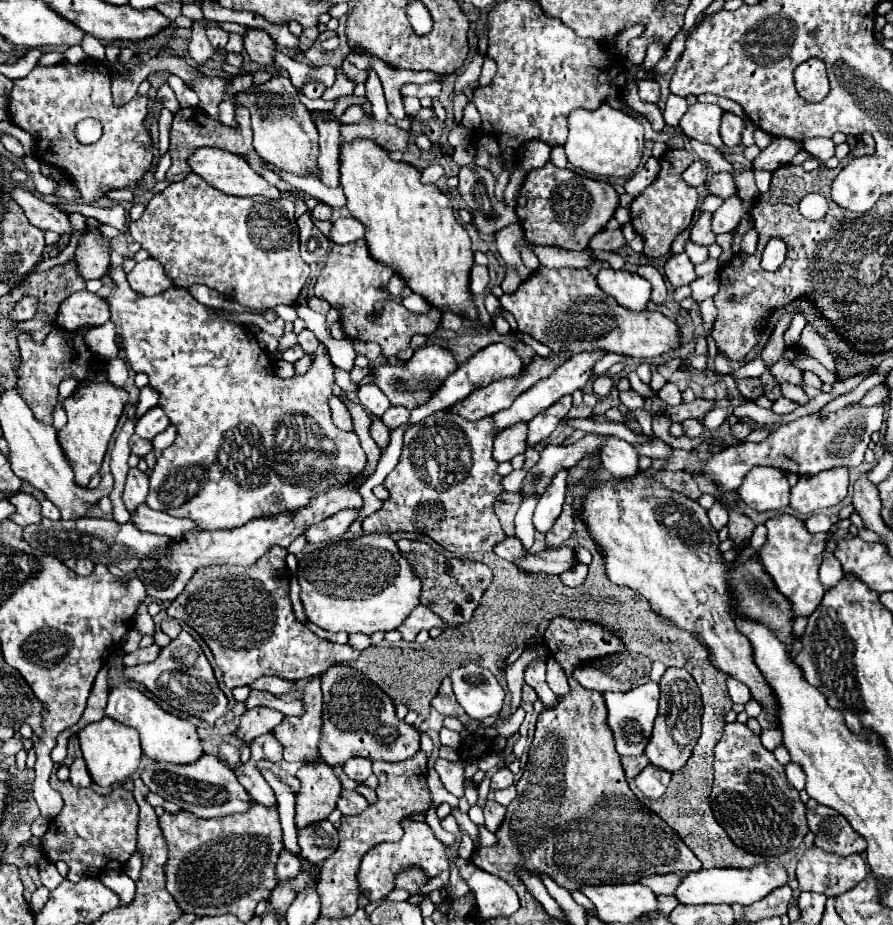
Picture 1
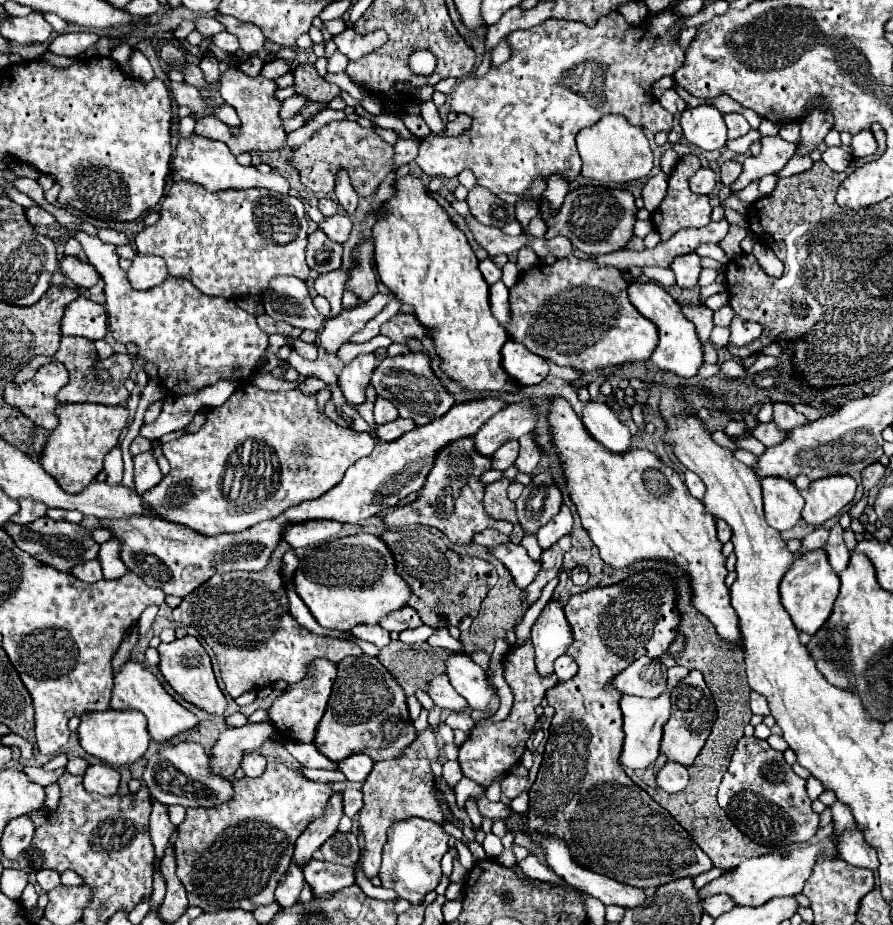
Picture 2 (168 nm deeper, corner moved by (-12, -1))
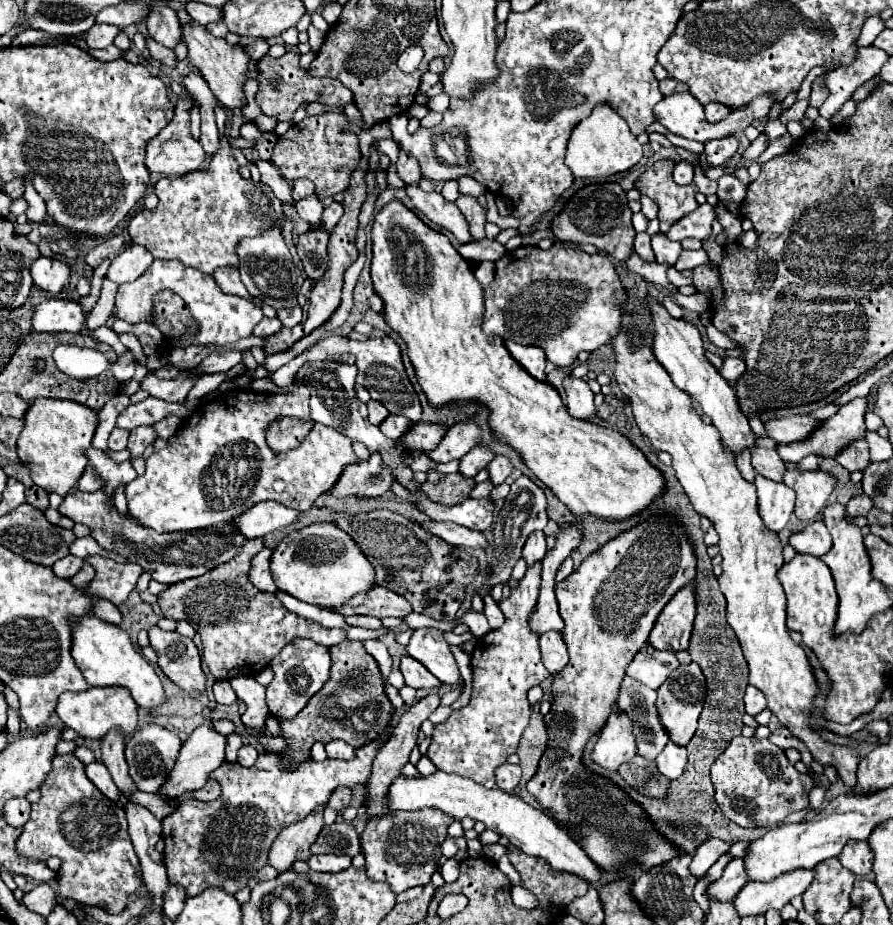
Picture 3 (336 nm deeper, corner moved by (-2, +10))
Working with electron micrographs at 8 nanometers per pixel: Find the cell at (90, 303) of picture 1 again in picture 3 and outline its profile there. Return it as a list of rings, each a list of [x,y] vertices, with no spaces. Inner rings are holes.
[[[45,299],[35,307],[33,313],[33,331],[69,331],[81,333],[85,329],[85,315],[77,301],[69,299]]]

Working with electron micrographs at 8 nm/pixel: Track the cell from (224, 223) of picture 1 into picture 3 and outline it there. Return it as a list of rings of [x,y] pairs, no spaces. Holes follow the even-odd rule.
[[[217,103],[215,121],[219,131],[219,149],[213,153],[205,169],[187,173],[185,177],[161,177],[155,185],[159,203],[155,209],[139,211],[129,223],[131,241],[143,245],[155,259],[179,259],[187,267],[195,267],[213,275],[217,267],[237,267],[239,257],[235,245],[241,237],[263,235],[271,225],[281,225],[283,203],[265,183],[253,183],[239,177],[237,161],[225,133],[225,105]]]

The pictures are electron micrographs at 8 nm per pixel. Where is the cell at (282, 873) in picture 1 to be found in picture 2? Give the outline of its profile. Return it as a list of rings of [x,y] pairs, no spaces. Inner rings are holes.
[[[291,864],[287,868],[287,872],[283,874],[283,878],[279,880],[279,886],[275,890],[275,898],[277,902],[287,908],[287,906],[293,906],[301,894],[305,886],[305,880],[303,880],[303,868],[299,868],[297,864]]]

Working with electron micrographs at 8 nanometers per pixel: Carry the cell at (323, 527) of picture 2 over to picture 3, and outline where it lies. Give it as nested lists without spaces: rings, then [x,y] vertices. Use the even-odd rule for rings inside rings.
[[[261,501],[257,505],[253,505],[253,509],[247,509],[245,513],[241,513],[241,517],[233,519],[231,525],[243,537],[257,539],[257,537],[277,531],[285,525],[291,525],[293,521],[297,521],[297,517],[299,517],[299,511],[295,511],[295,509],[289,509],[275,501]]]

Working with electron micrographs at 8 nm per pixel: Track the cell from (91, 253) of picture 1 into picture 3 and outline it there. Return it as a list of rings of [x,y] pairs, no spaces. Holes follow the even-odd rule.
[[[39,257],[37,261],[33,261],[29,271],[33,277],[33,285],[45,293],[57,295],[69,281],[69,267],[55,257]]]

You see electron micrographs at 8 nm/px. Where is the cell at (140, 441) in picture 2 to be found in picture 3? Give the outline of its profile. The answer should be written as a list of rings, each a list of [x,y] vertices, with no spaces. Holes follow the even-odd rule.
[[[113,429],[109,435],[109,451],[123,451],[127,447],[127,437],[129,431],[127,429]]]

